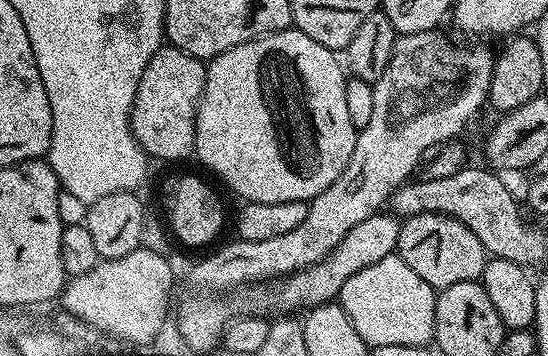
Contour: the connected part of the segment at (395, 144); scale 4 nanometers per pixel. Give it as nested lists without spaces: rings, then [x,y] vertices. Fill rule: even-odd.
[[[435,29],[433,31],[425,31],[424,33],[412,33],[411,35],[398,35],[394,41],[394,48],[392,49],[392,57],[388,61],[388,65],[384,69],[384,73],[373,84],[374,92],[372,93],[372,118],[368,120],[368,125],[364,125],[358,131],[356,137],[356,145],[352,149],[352,157],[348,157],[348,165],[344,169],[344,173],[340,173],[340,177],[336,177],[336,181],[332,181],[332,185],[328,185],[328,189],[324,189],[324,193],[320,193],[316,198],[309,200],[310,208],[308,209],[308,217],[304,217],[304,221],[300,225],[296,225],[296,229],[292,229],[289,233],[284,233],[280,237],[272,237],[269,241],[244,241],[243,239],[235,238],[234,243],[226,243],[219,251],[211,253],[207,259],[202,259],[190,271],[190,279],[198,287],[203,287],[203,292],[206,293],[229,293],[235,289],[245,288],[247,285],[262,285],[267,281],[277,281],[285,276],[294,275],[298,271],[303,271],[310,266],[316,265],[318,262],[324,261],[329,257],[344,237],[360,221],[365,221],[368,217],[381,212],[383,208],[389,204],[390,198],[394,196],[394,191],[402,183],[407,182],[415,174],[414,170],[423,162],[422,154],[426,150],[437,149],[443,143],[449,143],[459,138],[458,134],[466,127],[466,122],[477,113],[483,106],[487,106],[490,97],[490,82],[492,81],[494,69],[495,52],[489,51],[486,47],[457,47],[452,40],[446,35],[441,35],[441,30]]]

